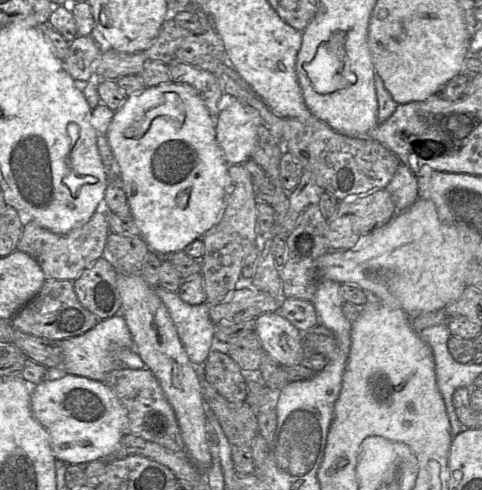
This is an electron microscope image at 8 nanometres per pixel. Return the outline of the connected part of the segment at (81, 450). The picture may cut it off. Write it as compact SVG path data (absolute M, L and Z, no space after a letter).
M72 374L53 375L32 386L30 404L34 418L50 435L55 457L70 465L111 458L117 451L122 437L128 433L126 409L115 393L100 381Z

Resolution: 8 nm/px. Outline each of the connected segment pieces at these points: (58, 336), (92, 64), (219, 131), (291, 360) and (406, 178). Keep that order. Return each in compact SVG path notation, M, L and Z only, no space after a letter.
M46 280L39 293L26 304L10 321L14 330L26 334L62 341L79 336L93 328L100 319L79 302L73 281Z
M77 35L70 43L64 68L74 80L88 81L91 76L96 75L97 59L101 53L101 47L92 35Z
M237 99L215 117L216 140L229 165L242 165L252 157L259 124L258 112Z
M277 312L256 318L255 332L268 354L283 367L299 365L302 360L303 333Z
M401 161L386 189L392 195L397 212L408 209L419 198L417 177Z

